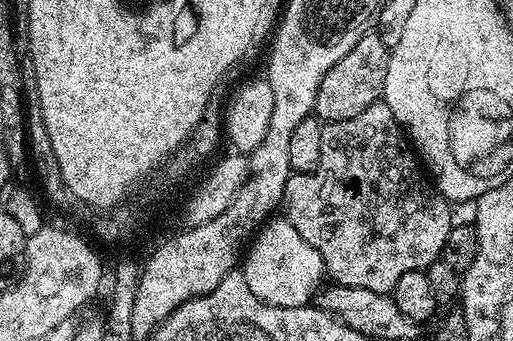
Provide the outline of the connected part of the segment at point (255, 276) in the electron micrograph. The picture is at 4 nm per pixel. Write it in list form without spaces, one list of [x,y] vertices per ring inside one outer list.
[[[285,217],[270,218],[252,238],[246,250],[241,272],[250,291],[271,306],[303,306],[310,304],[325,279],[326,269],[320,252],[302,239]]]

